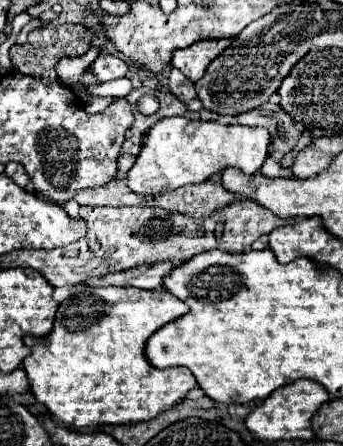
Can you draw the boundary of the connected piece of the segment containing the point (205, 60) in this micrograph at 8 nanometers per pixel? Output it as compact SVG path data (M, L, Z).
M207 39L207 41L197 41L191 47L185 49L177 49L173 53L173 61L171 65L175 69L179 69L187 79L191 79L193 83L197 79L201 79L201 75L205 73L207 65L211 63L211 59L215 59L223 49L227 49L231 45L231 39Z

